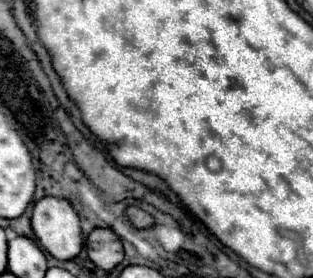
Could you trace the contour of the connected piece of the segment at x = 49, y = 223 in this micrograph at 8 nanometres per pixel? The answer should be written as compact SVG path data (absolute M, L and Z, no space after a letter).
M40 198L32 210L32 230L38 242L58 260L70 260L82 250L78 214L64 198Z

